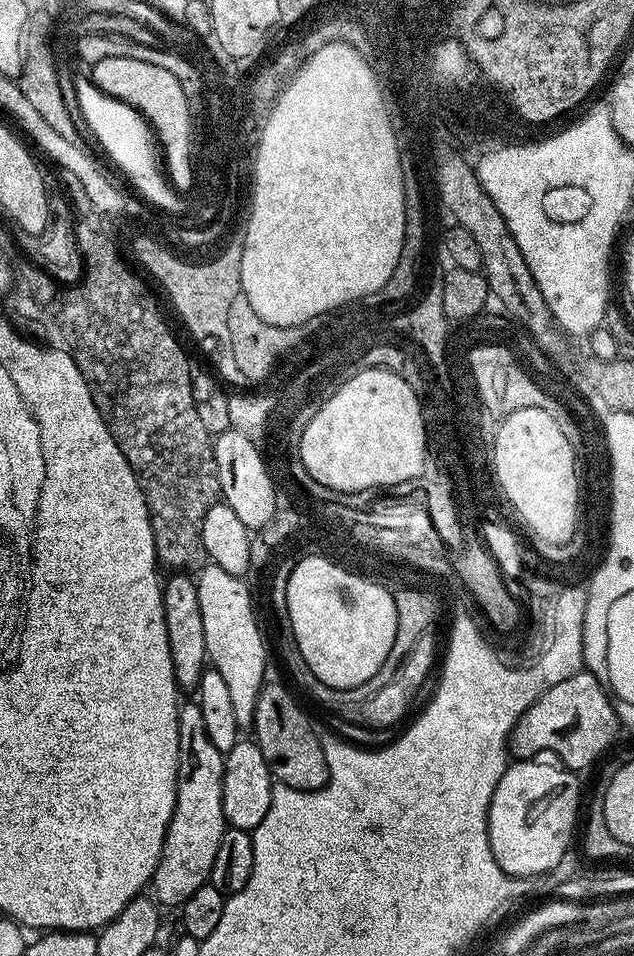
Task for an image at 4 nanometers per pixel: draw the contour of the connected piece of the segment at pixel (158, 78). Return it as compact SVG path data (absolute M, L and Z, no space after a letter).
M102 58L102 62L91 65L90 78L107 96L129 104L136 112L152 116L152 124L160 128L160 136L164 136L164 144L168 144L168 160L172 160L170 175L184 181L188 177L189 139L194 122L186 115L182 88L176 85L175 78L168 76L162 66L138 62L138 58Z

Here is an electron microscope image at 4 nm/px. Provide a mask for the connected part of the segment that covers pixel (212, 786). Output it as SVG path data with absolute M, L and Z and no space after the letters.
M185 703L178 714L178 770L176 771L174 814L168 823L160 861L150 881L151 891L156 891L155 899L161 905L183 906L186 898L190 898L190 894L194 894L194 890L209 883L214 858L218 854L218 842L222 842L222 834L226 827L222 810L224 758L225 753L220 752L218 746L214 746L214 742L210 742L210 734L206 734L206 722L202 722L202 710L199 703Z

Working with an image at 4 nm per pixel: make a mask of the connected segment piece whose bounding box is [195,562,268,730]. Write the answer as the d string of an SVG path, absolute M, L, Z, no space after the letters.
M208 562L195 577L198 590L198 606L202 610L202 630L206 634L206 650L211 667L222 674L226 690L230 690L230 702L234 702L234 718L241 730L253 727L256 703L260 690L266 683L264 636L256 625L256 612L252 609L252 596L241 577L226 574L218 565Z

